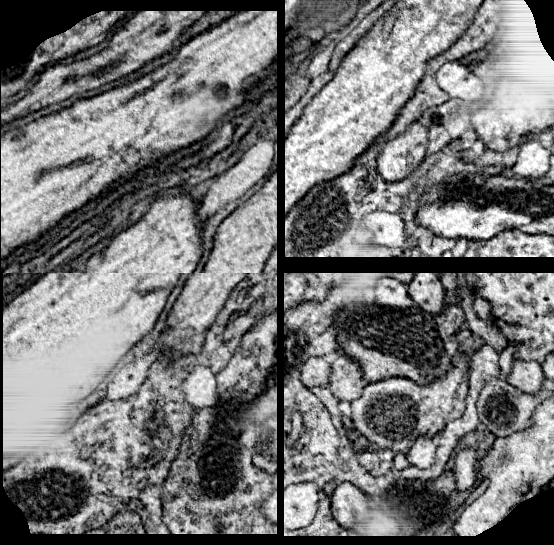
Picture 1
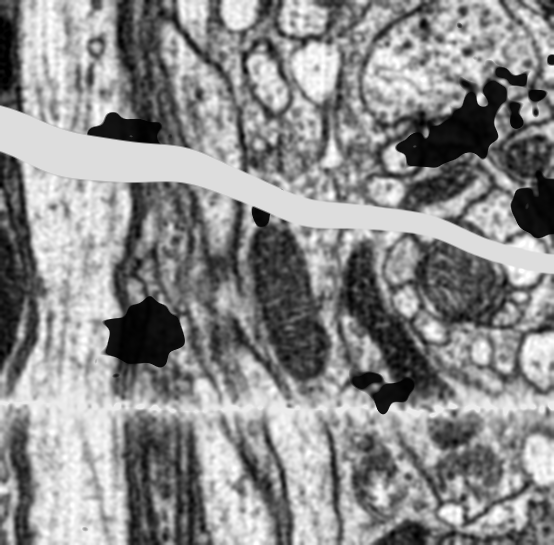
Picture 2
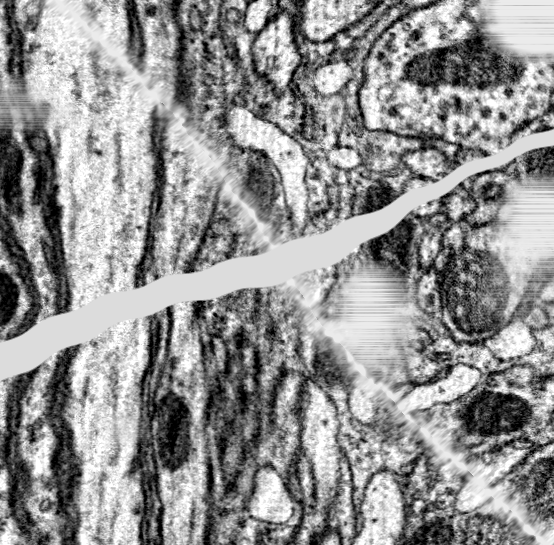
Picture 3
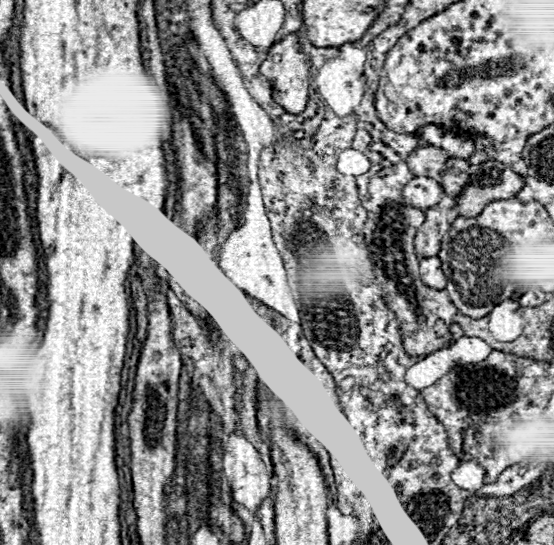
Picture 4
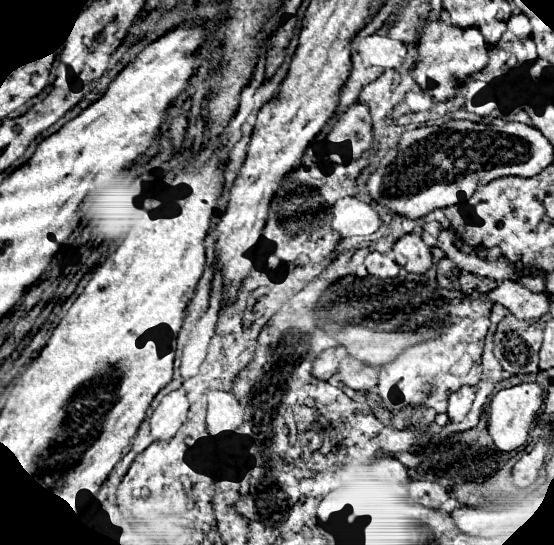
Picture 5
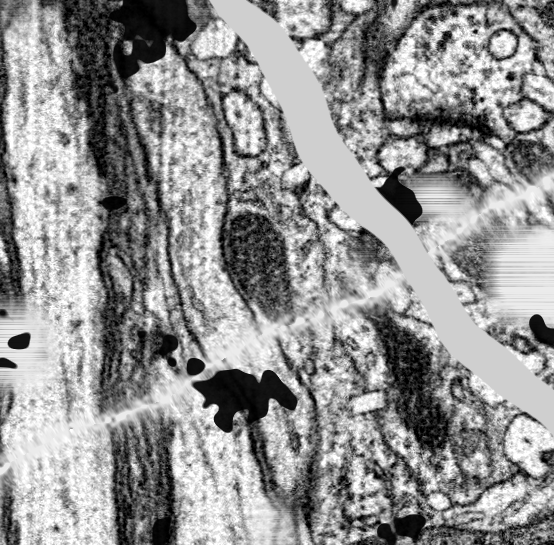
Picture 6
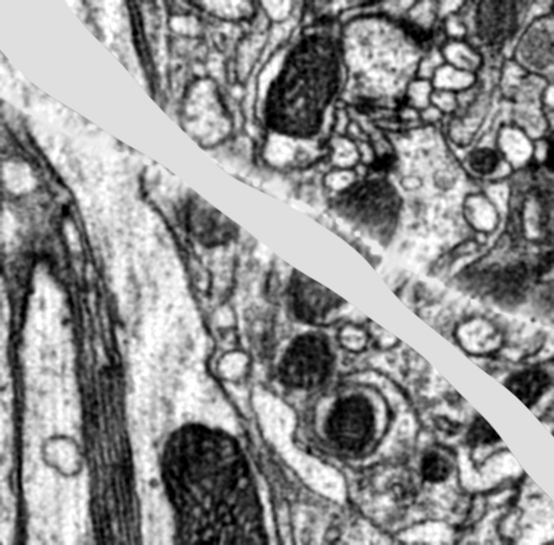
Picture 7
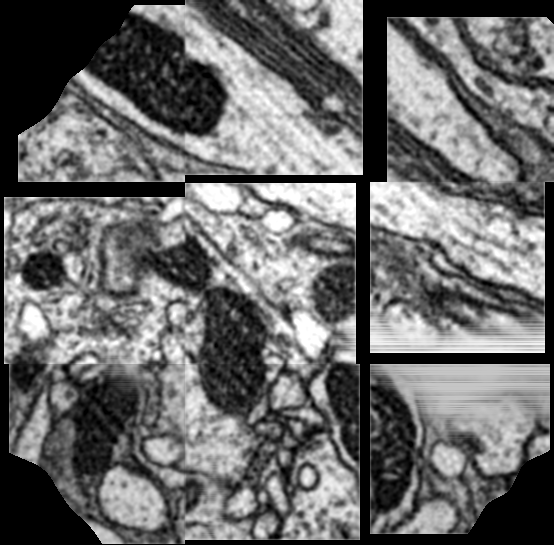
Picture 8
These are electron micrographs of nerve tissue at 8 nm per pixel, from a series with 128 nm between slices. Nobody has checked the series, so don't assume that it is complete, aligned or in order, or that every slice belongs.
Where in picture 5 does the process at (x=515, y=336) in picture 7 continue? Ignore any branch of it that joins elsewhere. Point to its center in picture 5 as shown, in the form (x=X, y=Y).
(x=431, y=496)

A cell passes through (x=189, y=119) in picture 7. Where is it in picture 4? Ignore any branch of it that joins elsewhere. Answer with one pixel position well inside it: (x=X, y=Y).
(x=286, y=67)

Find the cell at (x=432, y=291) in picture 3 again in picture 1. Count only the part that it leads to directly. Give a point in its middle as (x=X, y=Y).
(x=317, y=373)

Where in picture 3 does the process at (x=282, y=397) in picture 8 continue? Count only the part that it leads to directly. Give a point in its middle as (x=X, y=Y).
(x=426, y=163)

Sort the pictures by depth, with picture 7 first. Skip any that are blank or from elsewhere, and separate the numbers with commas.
7, 8, 5, 1, 6, 2, 4, 3

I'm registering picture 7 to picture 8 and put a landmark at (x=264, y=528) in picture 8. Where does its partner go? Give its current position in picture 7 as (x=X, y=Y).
(x=458, y=81)

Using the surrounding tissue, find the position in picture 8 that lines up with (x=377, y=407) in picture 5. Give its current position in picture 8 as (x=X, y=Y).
(x=146, y=364)

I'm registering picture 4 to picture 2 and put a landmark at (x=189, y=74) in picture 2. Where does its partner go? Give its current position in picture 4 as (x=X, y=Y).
(x=200, y=84)

